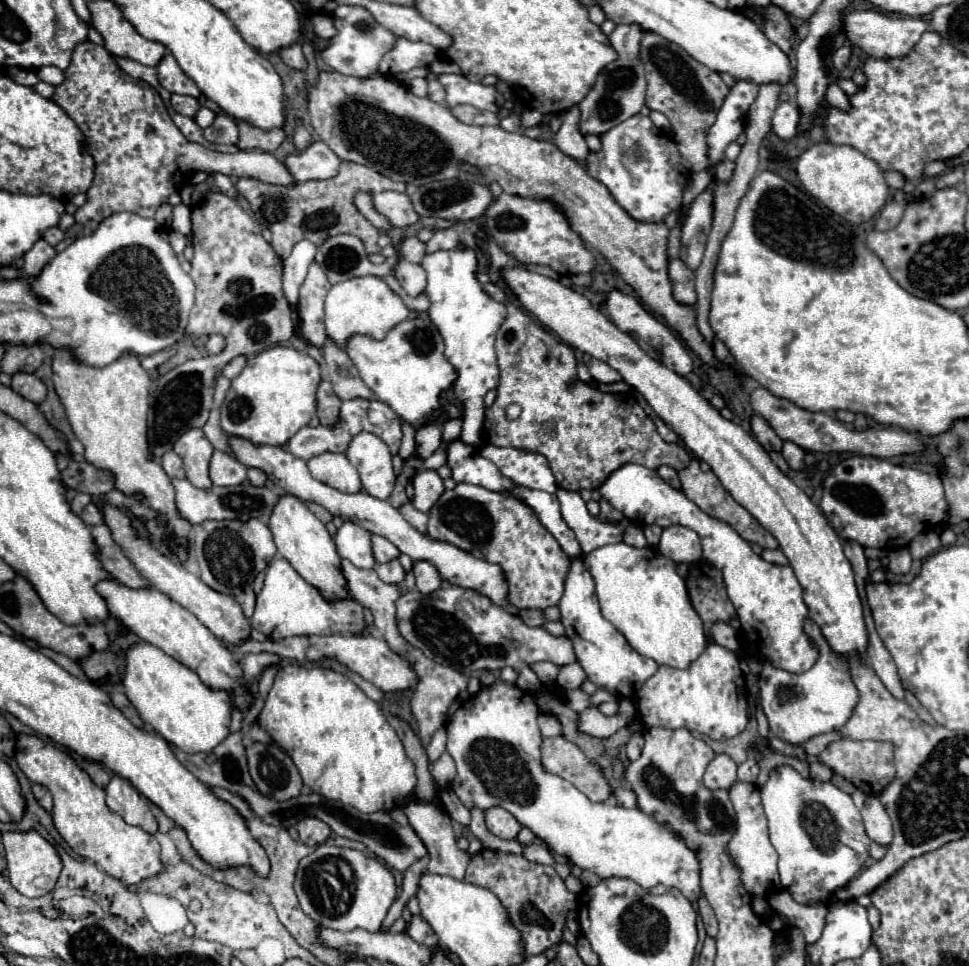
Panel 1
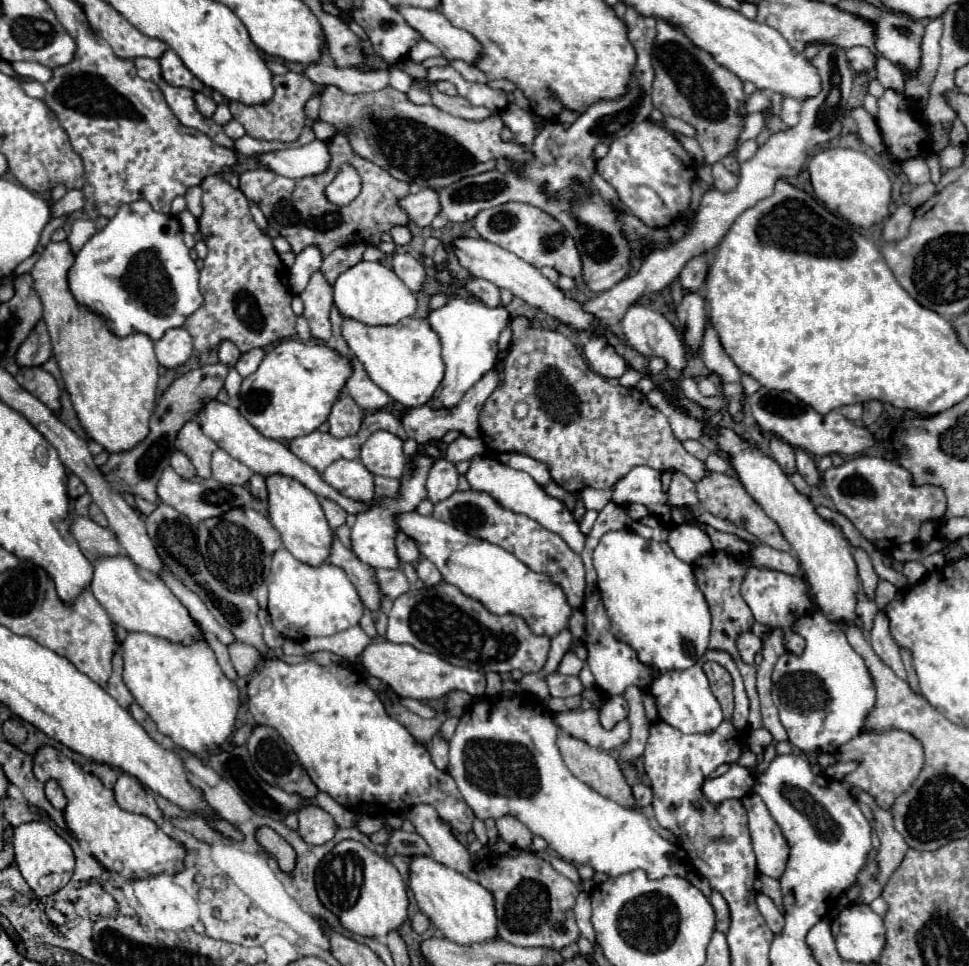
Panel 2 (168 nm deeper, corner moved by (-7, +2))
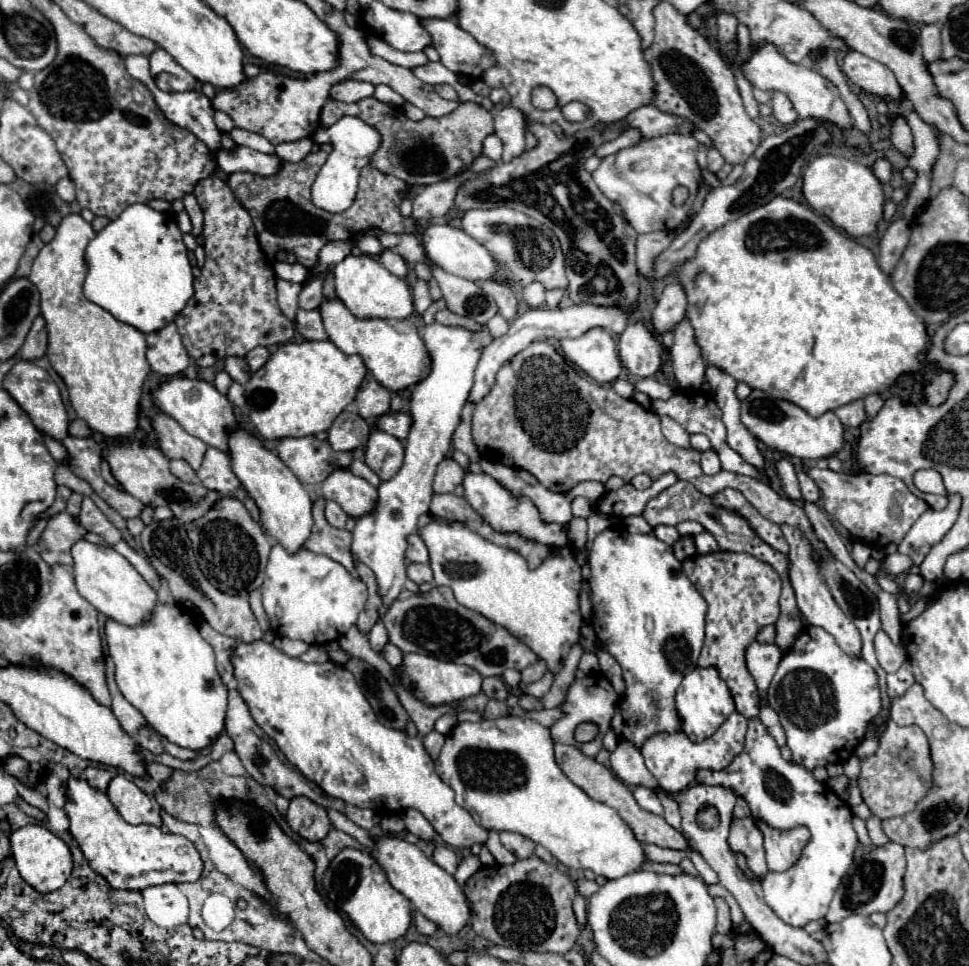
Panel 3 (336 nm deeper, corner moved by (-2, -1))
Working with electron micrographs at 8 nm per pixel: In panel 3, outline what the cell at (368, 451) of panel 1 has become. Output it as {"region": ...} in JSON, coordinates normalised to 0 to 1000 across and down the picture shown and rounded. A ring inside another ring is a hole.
{"region":[[[393,445],[383,447],[377,464],[377,480],[397,499],[416,482],[416,460]]]}

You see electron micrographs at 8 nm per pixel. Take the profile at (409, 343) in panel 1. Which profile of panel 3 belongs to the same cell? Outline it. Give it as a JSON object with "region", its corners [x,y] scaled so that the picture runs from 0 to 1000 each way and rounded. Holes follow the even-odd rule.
{"region":[[[350,308],[333,311],[329,317],[333,337],[340,346],[340,352],[356,366],[370,366],[385,387],[385,391],[395,398],[399,404],[418,404],[441,389],[445,371],[439,362],[437,352],[430,346],[430,340],[422,331],[393,331],[393,329],[368,329]]]}

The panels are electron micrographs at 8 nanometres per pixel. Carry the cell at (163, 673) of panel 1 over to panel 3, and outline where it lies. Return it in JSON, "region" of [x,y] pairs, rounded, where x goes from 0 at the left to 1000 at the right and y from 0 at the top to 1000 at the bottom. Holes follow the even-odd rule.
{"region":[[[162,623],[154,642],[143,648],[129,648],[119,642],[108,644],[108,663],[112,677],[119,685],[119,702],[125,718],[137,729],[152,745],[152,749],[172,766],[195,776],[207,776],[218,772],[220,766],[230,758],[230,745],[234,735],[234,712],[222,692],[220,671],[207,660],[203,640],[193,634],[187,625]]]}

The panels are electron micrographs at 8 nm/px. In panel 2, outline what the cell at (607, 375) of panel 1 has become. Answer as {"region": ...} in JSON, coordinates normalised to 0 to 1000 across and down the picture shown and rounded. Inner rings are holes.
{"region":[[[611,347],[603,357],[603,370],[609,376],[611,384],[621,390],[642,390],[646,386],[646,376],[636,363],[617,347]]]}

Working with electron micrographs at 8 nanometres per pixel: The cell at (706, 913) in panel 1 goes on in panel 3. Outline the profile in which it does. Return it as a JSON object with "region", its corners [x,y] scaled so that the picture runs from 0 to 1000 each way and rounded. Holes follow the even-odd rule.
{"region":[[[738,930],[738,936],[740,936],[740,965],[750,967],[756,961],[754,948],[752,948],[752,938],[746,930]]]}

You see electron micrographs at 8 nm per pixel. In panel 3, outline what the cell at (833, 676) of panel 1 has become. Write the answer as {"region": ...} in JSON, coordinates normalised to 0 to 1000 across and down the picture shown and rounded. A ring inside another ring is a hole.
{"region":[[[833,648],[808,679],[794,710],[794,729],[810,754],[818,789],[833,797],[874,789],[893,764],[895,749],[911,733],[903,694],[891,681],[872,677],[843,648]]]}

